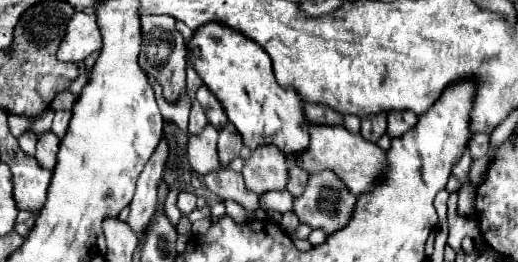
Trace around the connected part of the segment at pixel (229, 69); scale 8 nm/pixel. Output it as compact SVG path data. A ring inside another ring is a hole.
M203 25L187 45L191 63L203 83L223 101L229 121L235 125L243 143L253 151L259 145L275 145L285 157L295 157L309 147L309 125L305 119L303 101L295 89L277 85L269 55L251 39L227 29L225 25Z

